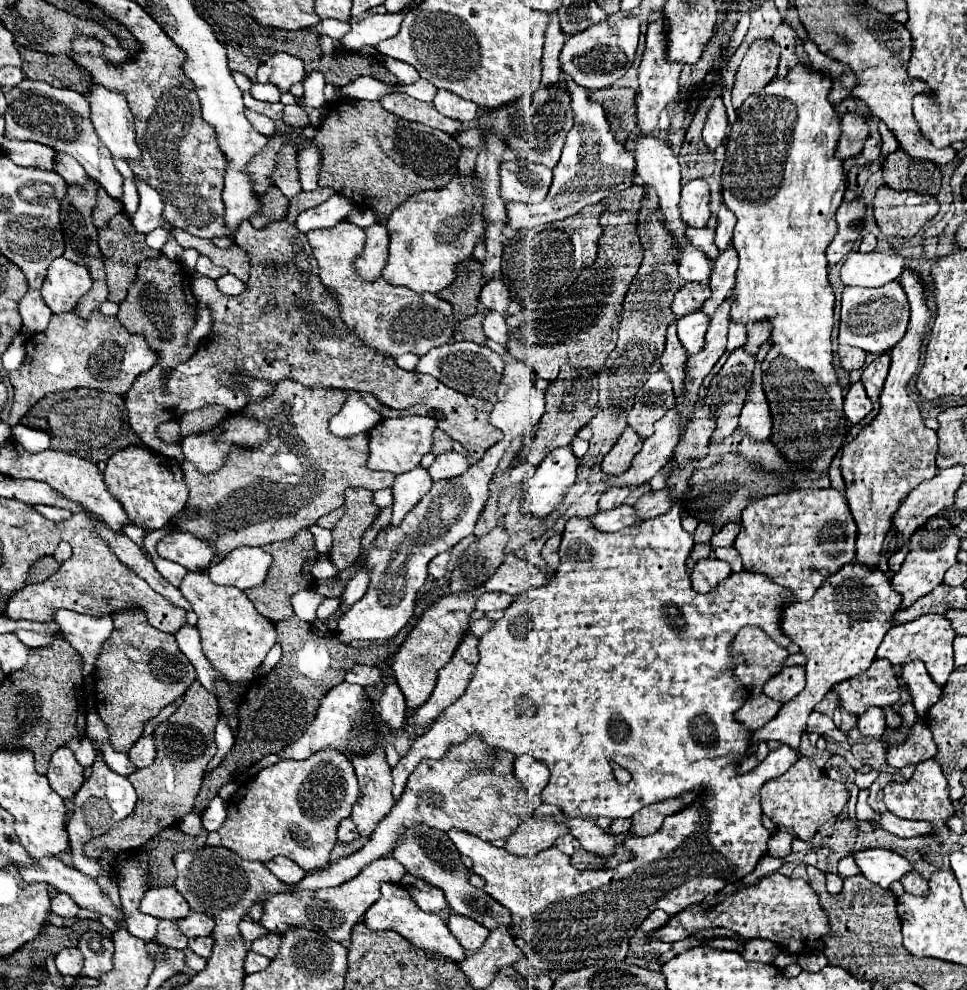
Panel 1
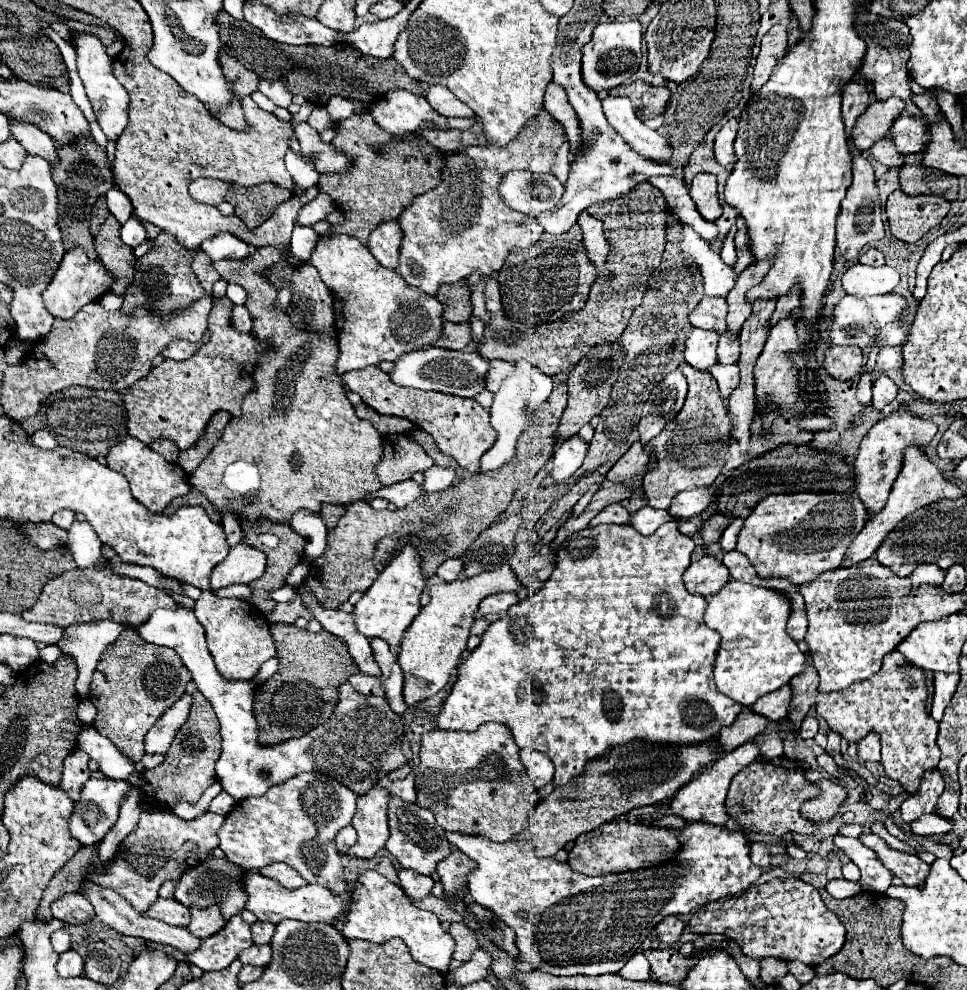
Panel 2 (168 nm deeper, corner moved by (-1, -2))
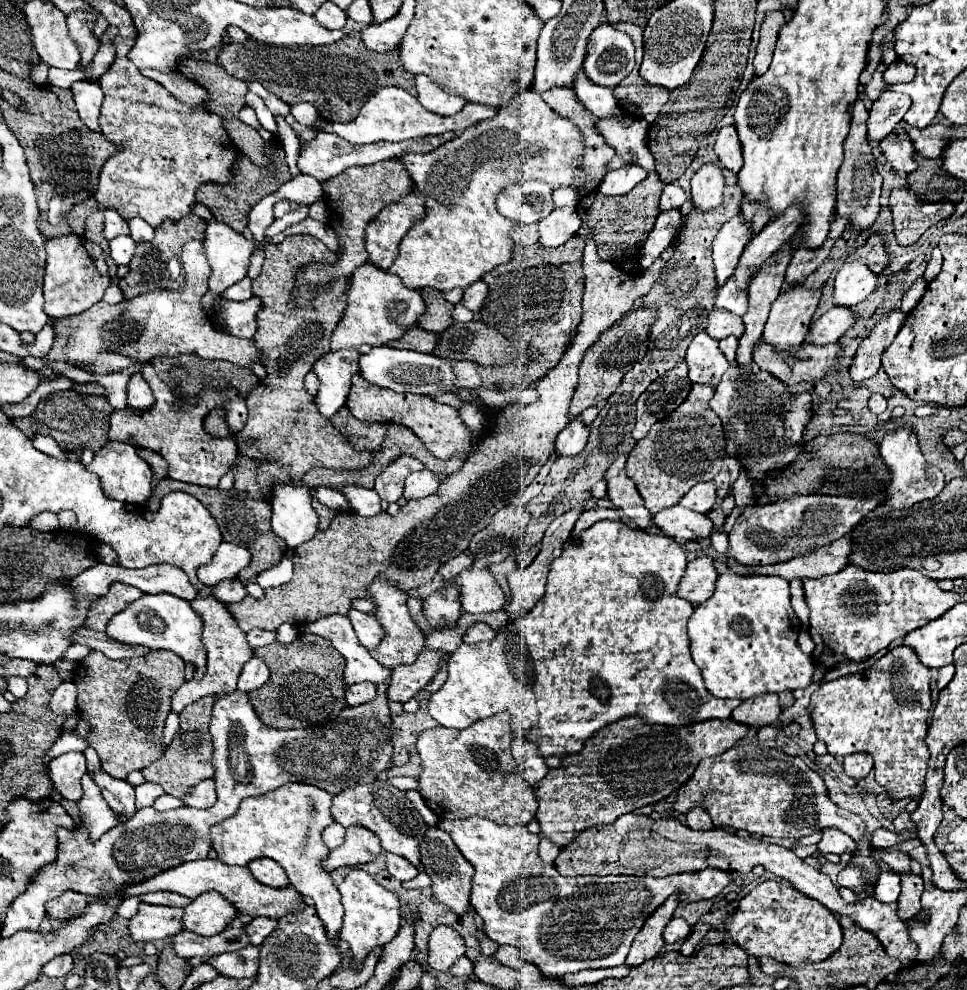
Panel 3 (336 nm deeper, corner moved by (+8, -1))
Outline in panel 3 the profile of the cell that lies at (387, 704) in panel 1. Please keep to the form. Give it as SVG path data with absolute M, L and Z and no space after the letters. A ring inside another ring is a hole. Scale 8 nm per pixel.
M350 609L348 613L348 619L352 621L352 627L358 635L358 641L364 649L368 651L374 651L382 637L384 637L384 629L380 627L380 623L372 617L372 613L362 613L362 611L356 611L356 609Z

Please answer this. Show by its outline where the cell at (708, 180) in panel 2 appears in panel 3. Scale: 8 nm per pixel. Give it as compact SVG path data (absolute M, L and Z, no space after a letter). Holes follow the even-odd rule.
M702 165L694 173L690 185L692 185L690 197L692 197L692 205L694 205L696 211L706 213L710 209L716 209L722 203L724 177L722 177L720 167L716 167L716 165Z

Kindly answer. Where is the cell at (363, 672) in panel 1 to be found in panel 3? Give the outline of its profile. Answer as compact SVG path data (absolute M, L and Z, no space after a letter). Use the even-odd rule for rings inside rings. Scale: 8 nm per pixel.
M354 683L346 689L346 703L348 705L360 705L376 697L376 685L374 683Z

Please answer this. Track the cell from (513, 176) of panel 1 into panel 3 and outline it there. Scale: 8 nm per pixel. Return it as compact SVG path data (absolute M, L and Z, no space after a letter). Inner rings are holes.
M522 181L522 183L510 183L500 191L496 199L498 211L508 217L518 221L520 225L526 223L538 223L544 219L552 209L552 189L544 181Z

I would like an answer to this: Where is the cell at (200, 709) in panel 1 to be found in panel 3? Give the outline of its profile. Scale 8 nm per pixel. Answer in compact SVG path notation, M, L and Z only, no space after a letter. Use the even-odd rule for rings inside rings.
M208 695L208 697L198 699L192 705L184 707L184 711L180 713L180 727L178 727L172 743L164 749L162 757L156 759L156 763L142 769L142 775L144 775L146 781L158 783L158 785L164 787L166 793L182 799L196 783L200 783L204 779L210 779L214 775L214 769L212 769L212 763L210 763L214 747L212 747L212 739L210 739L210 733L208 733L212 703L214 703L214 697Z

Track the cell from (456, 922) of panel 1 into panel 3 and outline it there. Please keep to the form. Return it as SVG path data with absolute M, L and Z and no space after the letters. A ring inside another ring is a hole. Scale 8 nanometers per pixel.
M440 925L432 931L428 941L428 965L436 971L448 971L456 959L466 953L460 933L448 925Z

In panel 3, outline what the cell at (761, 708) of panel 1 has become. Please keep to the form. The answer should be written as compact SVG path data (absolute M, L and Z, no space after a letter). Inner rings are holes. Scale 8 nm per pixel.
M636 717L600 729L584 743L580 753L562 759L560 769L550 771L534 785L538 801L536 821L540 825L538 835L558 847L566 847L584 829L612 823L624 813L668 797L688 781L702 757L716 757L728 751L748 729L748 725L734 721L702 721L686 727L666 727L642 723Z

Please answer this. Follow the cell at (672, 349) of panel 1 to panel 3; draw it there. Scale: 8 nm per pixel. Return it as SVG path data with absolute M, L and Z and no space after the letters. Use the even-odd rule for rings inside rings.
M694 383L688 399L684 399L684 403L672 411L668 423L654 423L648 435L630 451L626 461L628 475L634 479L644 505L652 515L676 505L690 487L700 481L712 481L720 471L726 455L726 439L720 419L708 407L712 395L712 387Z

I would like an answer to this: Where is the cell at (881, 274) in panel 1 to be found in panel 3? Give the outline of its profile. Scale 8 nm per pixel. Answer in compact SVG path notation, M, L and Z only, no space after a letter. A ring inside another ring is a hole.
M858 261L844 263L834 281L834 303L854 307L876 291L878 279L880 277L876 273Z

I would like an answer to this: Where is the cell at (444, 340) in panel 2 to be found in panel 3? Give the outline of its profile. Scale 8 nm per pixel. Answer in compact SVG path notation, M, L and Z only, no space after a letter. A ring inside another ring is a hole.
M412 327L408 331L408 335L404 335L404 339L392 343L400 349L412 349L412 351L422 351L422 353L432 353L436 349L438 343L438 333L432 331L424 331L420 327Z

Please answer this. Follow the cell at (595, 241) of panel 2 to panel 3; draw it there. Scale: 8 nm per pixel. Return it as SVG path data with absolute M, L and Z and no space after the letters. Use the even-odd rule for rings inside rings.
M588 237L582 259L584 315L578 325L578 335L564 351L560 363L536 381L534 389L538 399L524 407L504 407L496 417L494 431L478 445L478 451L466 459L462 469L448 475L436 493L424 499L410 499L398 515L390 515L386 511L380 511L374 517L360 517L354 511L338 513L326 533L318 531L312 541L294 551L292 581L268 589L264 599L246 595L244 601L226 605L242 631L250 631L254 627L274 631L282 623L312 623L332 613L348 615L352 599L368 597L366 587L380 571L404 591L430 583L440 565L466 551L474 533L488 525L492 515L538 475L540 467L554 451L556 435L570 421L568 407L578 383L578 365L584 351L600 337L602 331L612 327L632 307L634 299L648 293L652 283L658 279L660 269L672 257L674 243L634 281L630 281L622 269L602 261L596 251L594 239ZM408 535L410 543L404 543L402 547L402 541Z

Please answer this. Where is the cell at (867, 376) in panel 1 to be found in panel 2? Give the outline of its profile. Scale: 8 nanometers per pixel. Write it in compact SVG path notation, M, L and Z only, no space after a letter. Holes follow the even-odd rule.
M879 376L873 384L873 402L871 402L871 406L875 410L883 410L889 402L895 400L895 396L897 396L897 386L893 384L893 380L887 378L887 376Z

